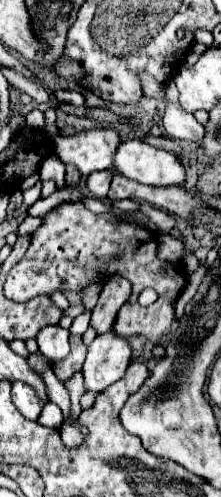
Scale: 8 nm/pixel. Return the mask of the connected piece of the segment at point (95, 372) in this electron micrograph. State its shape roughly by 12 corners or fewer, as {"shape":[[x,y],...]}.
{"shape":[[100,334],[82,368],[86,390],[102,392],[124,376],[132,348]]}

